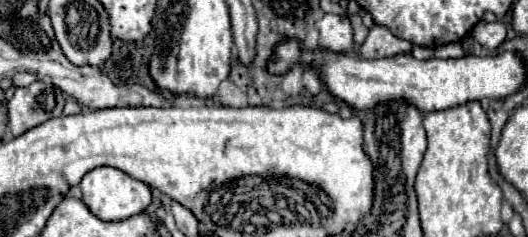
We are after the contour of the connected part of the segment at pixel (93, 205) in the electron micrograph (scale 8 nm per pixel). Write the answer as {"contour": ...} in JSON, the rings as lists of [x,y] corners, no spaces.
{"contour":[[[95,167],[93,171],[89,171],[81,179],[81,191],[83,191],[83,203],[95,217],[103,221],[129,219],[137,213],[143,213],[151,203],[151,189],[143,181],[137,181],[115,167]]]}

